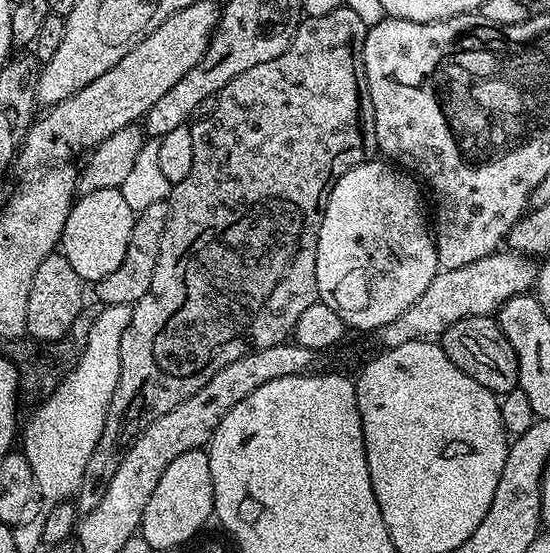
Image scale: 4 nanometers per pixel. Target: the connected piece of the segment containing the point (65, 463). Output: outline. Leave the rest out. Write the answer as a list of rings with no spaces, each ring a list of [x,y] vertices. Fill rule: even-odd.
[[[111,305],[110,307],[102,306],[99,317],[95,321],[95,325],[91,325],[91,333],[87,337],[87,345],[79,357],[79,361],[75,365],[75,369],[71,369],[71,373],[67,373],[65,380],[57,386],[55,393],[51,393],[51,397],[49,399],[44,400],[44,402],[34,410],[38,411],[30,417],[29,424],[27,424],[26,427],[24,424],[23,443],[25,439],[25,446],[23,446],[23,452],[27,461],[30,462],[31,469],[34,471],[34,480],[37,483],[37,489],[59,503],[62,501],[72,500],[74,496],[76,496],[79,485],[83,481],[83,469],[87,469],[87,460],[91,457],[91,453],[99,441],[99,433],[103,433],[103,421],[107,417],[107,409],[111,405],[111,397],[115,393],[117,382],[119,381],[119,341],[123,341],[123,329],[127,329],[127,325],[131,325],[132,312],[133,305]]]

